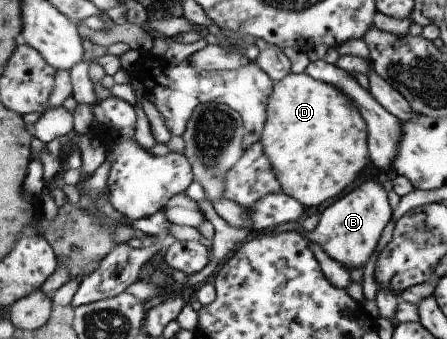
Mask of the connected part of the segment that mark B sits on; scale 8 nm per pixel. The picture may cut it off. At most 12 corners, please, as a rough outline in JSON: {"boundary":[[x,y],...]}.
{"boundary":[[373,178],[299,230],[347,270],[363,268],[393,216]]}

